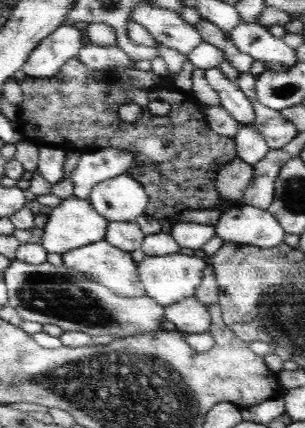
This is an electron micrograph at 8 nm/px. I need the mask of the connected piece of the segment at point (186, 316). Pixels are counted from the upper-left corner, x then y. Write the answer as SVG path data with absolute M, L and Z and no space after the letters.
M194 297L165 306L164 309L165 318L173 322L181 332L200 333L209 330L211 326L211 315L207 307Z

